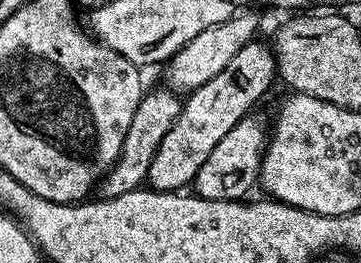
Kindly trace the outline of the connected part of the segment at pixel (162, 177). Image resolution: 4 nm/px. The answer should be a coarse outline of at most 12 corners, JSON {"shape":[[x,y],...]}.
{"shape":[[252,40],[186,95],[147,173],[150,189],[195,181],[225,132],[277,78]]}

